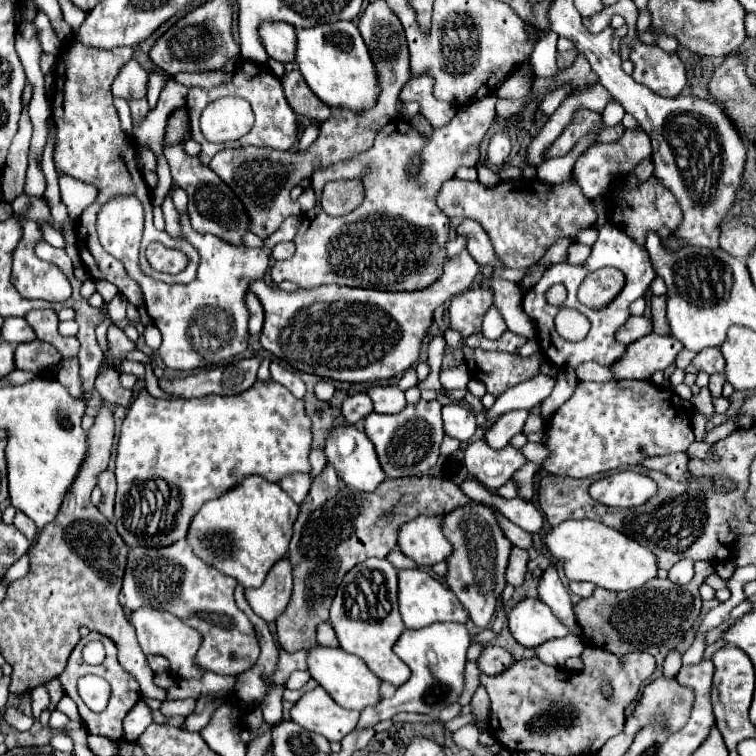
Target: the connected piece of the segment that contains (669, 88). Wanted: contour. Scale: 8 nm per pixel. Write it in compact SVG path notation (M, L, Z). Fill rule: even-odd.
M624 36L621 42L630 46L629 59L635 65L633 79L649 87L655 95L677 97L687 83L687 71L677 53L665 53L655 45L639 43Z

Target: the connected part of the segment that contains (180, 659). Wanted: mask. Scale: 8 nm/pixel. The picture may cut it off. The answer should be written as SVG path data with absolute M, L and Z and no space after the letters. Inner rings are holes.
M143 606L133 611L130 621L137 631L137 639L139 639L143 653L163 655L169 661L169 667L171 667L169 673L173 679L201 679L205 675L205 671L201 671L195 665L195 655L197 655L201 639L203 639L199 631L191 629L187 623L183 623L181 619L171 613L151 606Z

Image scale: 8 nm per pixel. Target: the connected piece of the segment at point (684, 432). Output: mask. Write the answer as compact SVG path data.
M609 381L609 383L577 383L575 393L567 399L549 421L549 449L553 451L551 459L543 465L545 471L553 475L569 475L569 477L591 477L597 473L613 471L623 465L637 465L645 457L667 455L677 451L687 451L687 447L695 441L691 429L693 407L667 387L657 387L651 381Z

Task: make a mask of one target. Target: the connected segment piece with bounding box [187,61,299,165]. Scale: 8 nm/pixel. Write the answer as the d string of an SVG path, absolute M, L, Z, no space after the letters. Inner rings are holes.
M243 61L239 65L239 69L235 71L233 75L233 81L227 83L227 85L219 85L219 87L213 87L213 89L189 89L189 95L187 95L187 111L189 111L189 119L191 119L191 137L201 143L201 163L203 165L209 165L209 161L213 159L213 155L217 151L221 151L225 145L217 145L217 143L209 143L203 133L201 133L201 127L199 127L199 117L201 117L201 111L203 107L207 107L211 101L215 101L217 97L223 97L223 95L239 95L243 99L247 99L255 111L255 127L249 131L249 135L245 135L243 139L239 139L241 145L255 145L255 147L271 147L271 149L279 149L279 151L289 151L293 147L293 143L297 141L297 135L299 135L299 127L297 127L297 117L293 113L293 109L287 105L287 99L283 97L283 87L281 87L281 81L269 71L265 69L263 65L257 65L257 63L251 63L251 61Z

